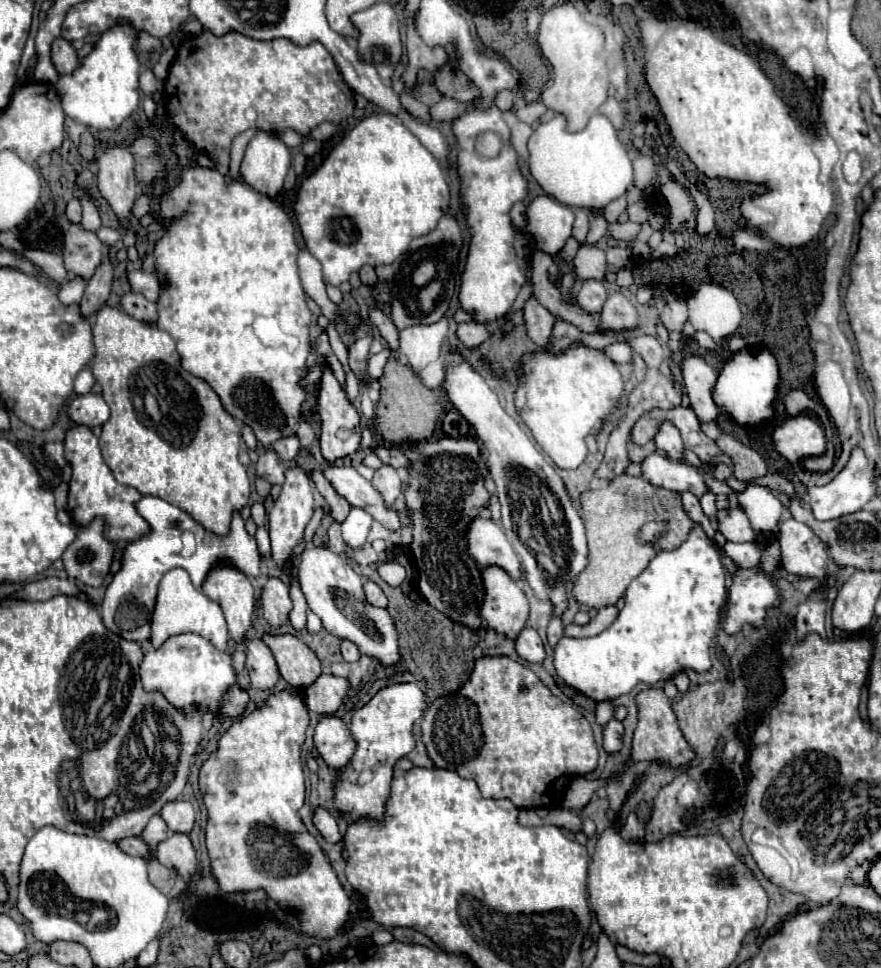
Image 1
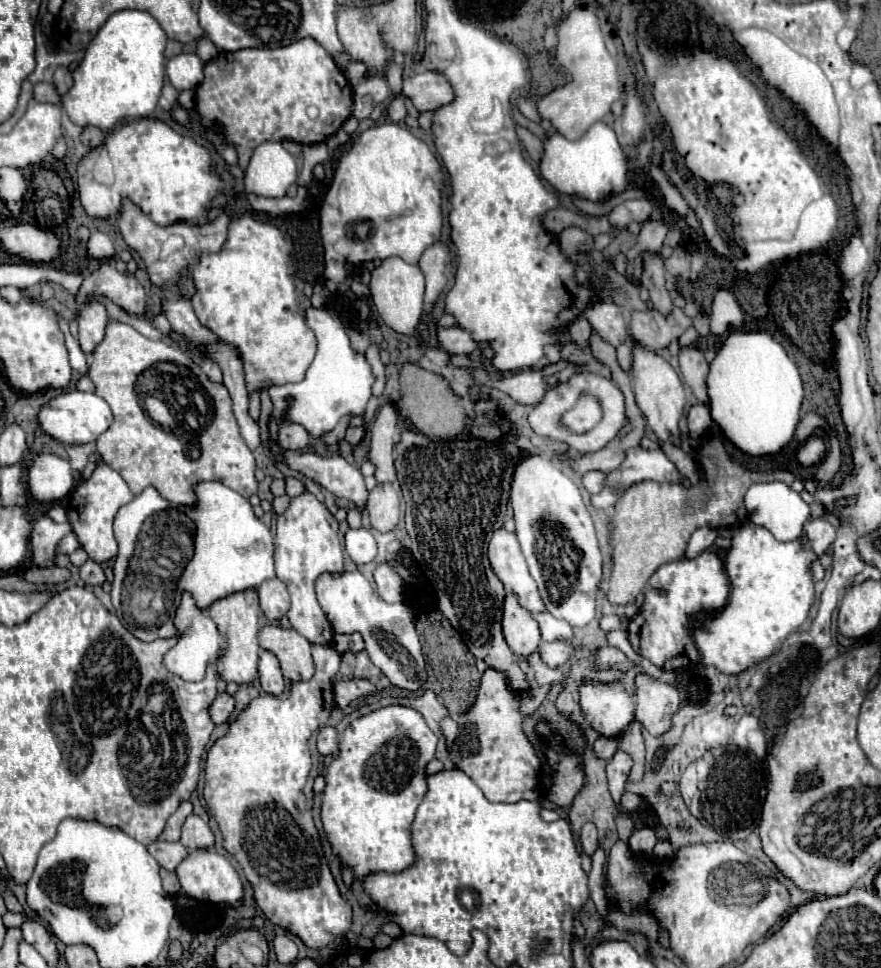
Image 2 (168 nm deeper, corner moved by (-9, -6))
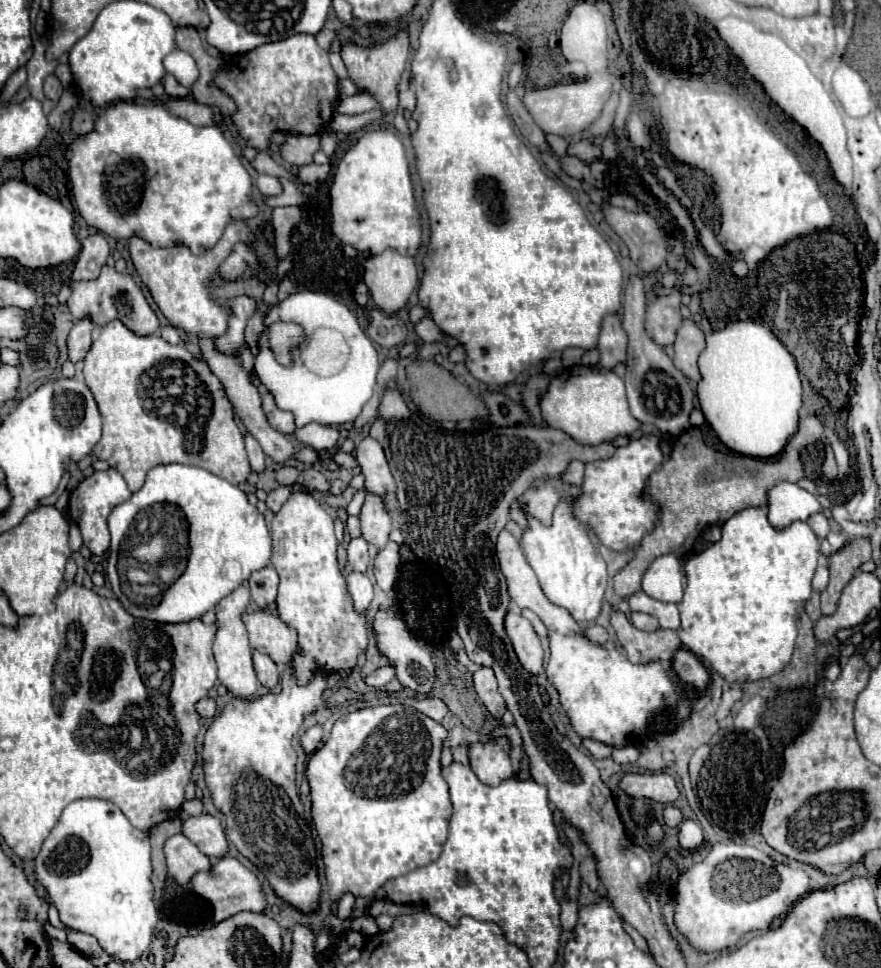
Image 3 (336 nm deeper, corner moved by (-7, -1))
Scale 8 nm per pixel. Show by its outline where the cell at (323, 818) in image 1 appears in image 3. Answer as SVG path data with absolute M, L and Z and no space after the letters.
M342 894L338 900L338 916L340 918L348 918L352 916L352 906L354 906L354 896L352 894Z

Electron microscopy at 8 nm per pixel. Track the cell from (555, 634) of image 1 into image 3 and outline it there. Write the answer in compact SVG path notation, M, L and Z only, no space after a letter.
M564 496L556 510L550 526L544 526L540 520L526 514L528 526L522 534L522 550L526 556L526 562L532 566L540 580L540 588L544 590L546 598L566 608L576 622L592 622L600 614L604 590L606 590L606 562L600 556L596 544L592 542L586 526L578 522L574 514L572 500Z

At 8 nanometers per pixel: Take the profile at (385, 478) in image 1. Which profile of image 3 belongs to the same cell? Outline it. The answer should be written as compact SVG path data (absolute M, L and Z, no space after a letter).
M366 492L366 500L360 512L360 526L362 526L362 538L376 548L382 548L388 542L388 534L392 530L392 520L386 510L384 496Z

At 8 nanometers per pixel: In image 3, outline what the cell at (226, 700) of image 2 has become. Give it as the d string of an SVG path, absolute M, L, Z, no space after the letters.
M202 698L198 704L196 704L196 710L202 718L212 718L216 714L216 700L214 698Z

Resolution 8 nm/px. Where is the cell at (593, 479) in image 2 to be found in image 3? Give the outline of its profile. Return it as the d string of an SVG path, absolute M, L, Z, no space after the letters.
M572 460L568 470L564 472L564 480L570 482L572 486L582 486L582 482L584 482L584 464L578 462L578 460Z

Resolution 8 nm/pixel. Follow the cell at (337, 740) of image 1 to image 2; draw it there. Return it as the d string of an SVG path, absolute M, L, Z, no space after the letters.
M324 727L318 733L316 747L318 747L318 753L320 755L336 755L336 751L338 751L338 735L336 735L336 729L334 727Z

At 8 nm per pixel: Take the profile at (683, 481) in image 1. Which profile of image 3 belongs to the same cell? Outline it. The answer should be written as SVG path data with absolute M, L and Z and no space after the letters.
M644 436L632 440L628 446L616 448L608 460L586 464L582 496L574 502L574 512L582 524L590 524L600 542L612 550L636 548L642 536L654 528L658 507L642 496L644 484L652 472L662 466L660 438Z

